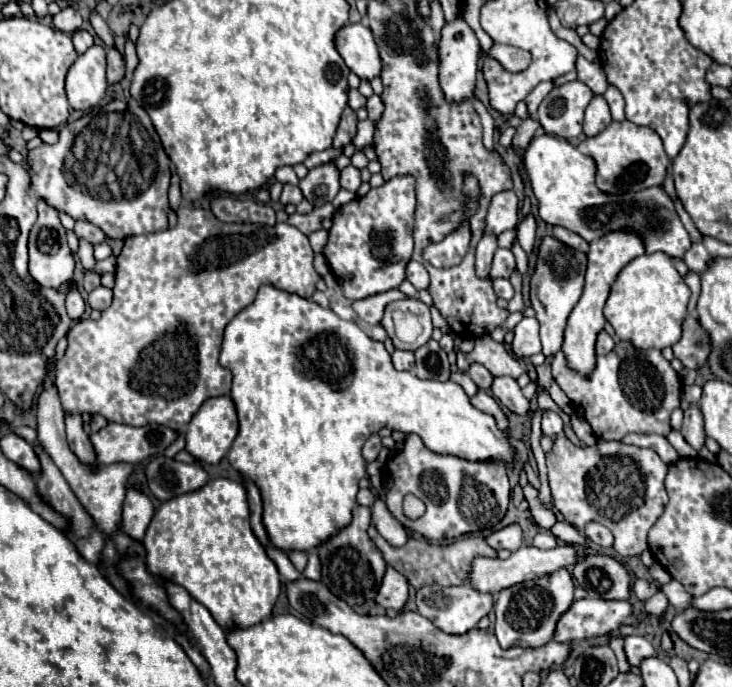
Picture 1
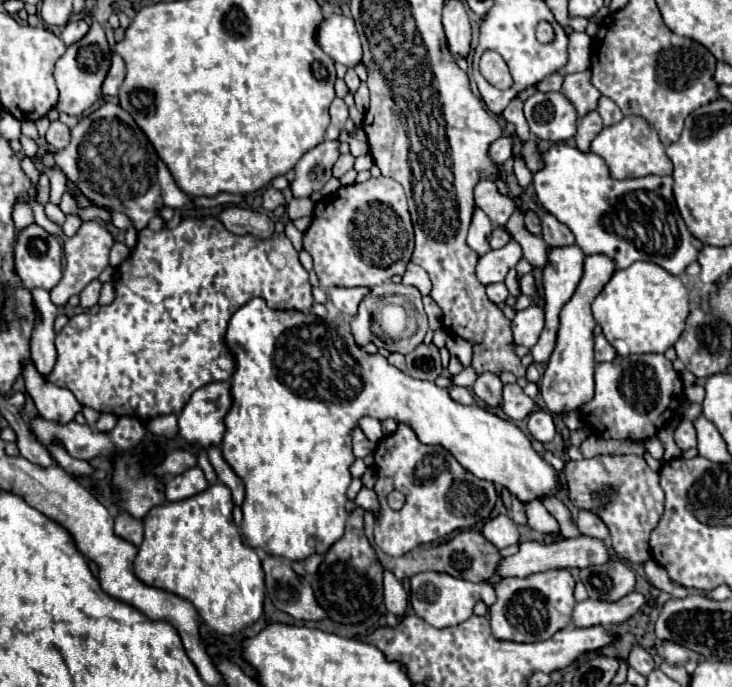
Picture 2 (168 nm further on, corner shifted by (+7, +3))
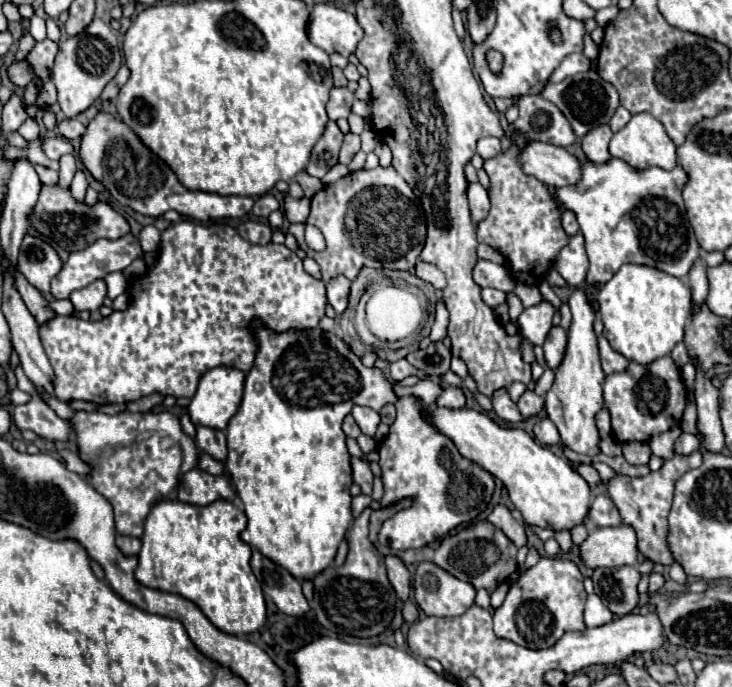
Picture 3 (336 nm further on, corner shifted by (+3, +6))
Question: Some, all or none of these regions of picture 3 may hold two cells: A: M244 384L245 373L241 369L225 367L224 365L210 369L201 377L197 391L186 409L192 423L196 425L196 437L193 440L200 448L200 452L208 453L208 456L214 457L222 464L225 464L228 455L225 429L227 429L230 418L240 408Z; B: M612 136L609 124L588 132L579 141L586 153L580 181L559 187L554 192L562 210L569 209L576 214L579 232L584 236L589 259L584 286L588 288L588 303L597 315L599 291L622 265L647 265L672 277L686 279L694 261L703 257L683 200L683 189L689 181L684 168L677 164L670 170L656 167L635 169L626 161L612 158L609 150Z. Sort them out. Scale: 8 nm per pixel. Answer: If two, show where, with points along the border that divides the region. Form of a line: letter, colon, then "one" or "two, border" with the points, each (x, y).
A: two, border (196, 426), (202, 424), (224, 430)
B: two, border (613, 158), (601, 164), (585, 159)

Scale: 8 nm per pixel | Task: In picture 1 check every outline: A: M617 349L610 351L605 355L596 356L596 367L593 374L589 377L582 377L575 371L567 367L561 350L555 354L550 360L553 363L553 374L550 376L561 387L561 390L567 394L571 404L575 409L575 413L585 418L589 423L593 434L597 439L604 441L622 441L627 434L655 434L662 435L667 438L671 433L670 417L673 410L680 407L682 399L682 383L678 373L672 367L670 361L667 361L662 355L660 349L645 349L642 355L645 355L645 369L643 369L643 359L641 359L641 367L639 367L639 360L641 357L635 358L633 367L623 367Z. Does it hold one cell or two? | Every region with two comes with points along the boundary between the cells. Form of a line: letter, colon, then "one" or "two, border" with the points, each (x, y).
A: one

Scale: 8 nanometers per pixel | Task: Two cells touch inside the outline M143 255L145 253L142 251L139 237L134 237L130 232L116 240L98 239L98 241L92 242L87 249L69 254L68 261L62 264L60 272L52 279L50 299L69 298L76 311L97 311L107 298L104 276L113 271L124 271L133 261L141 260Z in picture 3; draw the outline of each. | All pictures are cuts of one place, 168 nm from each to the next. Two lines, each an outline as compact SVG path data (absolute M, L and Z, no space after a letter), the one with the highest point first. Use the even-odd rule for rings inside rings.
M130 232L116 240L98 239L98 241L92 242L92 245L87 249L69 254L68 261L62 264L60 272L52 279L50 299L68 299L72 292L87 287L87 285L91 285L92 282L98 279L103 279L108 273L124 271L133 261L141 260L143 255L145 253L142 251L139 237L134 237Z
M98 279L91 285L72 292L69 299L76 311L97 311L107 298L106 290L106 283L103 279Z

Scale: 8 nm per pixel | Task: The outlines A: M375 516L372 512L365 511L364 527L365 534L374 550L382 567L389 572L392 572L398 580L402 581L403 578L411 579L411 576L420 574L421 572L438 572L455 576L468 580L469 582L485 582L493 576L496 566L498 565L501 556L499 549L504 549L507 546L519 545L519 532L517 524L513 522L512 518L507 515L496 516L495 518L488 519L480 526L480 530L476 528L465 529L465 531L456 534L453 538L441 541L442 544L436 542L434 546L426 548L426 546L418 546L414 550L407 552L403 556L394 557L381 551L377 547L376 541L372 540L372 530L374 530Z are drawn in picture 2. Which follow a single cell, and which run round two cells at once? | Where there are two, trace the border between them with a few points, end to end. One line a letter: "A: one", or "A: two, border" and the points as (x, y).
A: two, border (480, 530), (488, 540), (499, 548)

